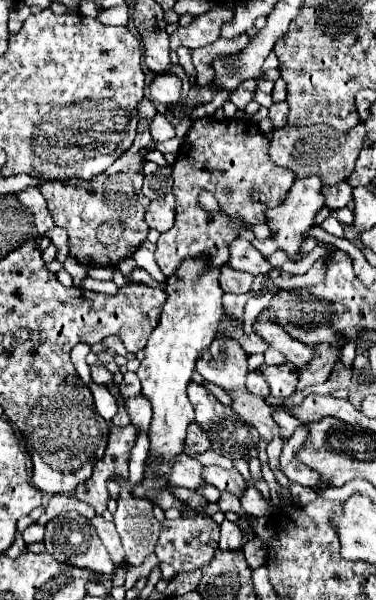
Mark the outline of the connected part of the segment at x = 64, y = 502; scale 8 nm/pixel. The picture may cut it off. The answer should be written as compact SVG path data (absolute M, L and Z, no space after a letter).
M55 495L49 501L49 505L45 507L45 513L41 515L41 519L37 523L47 525L47 521L51 521L55 517L63 517L63 515L77 515L77 517L93 519L95 511L93 511L93 507L79 501L75 495Z

